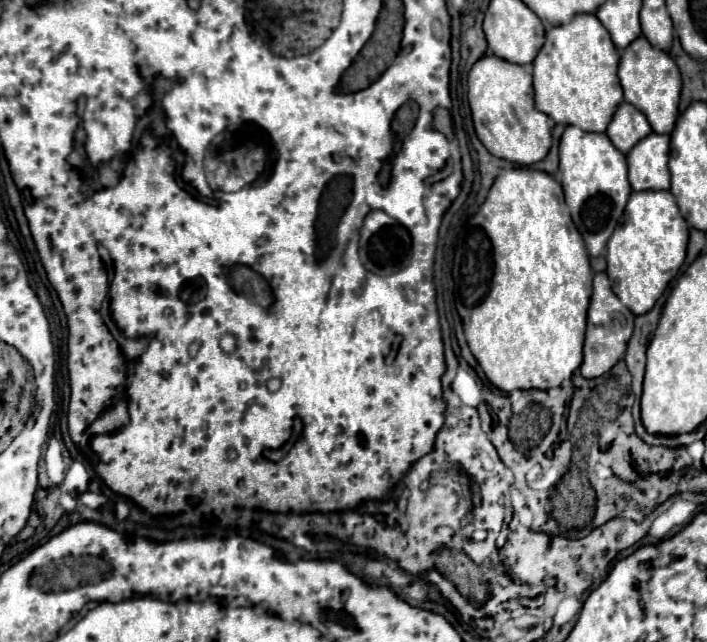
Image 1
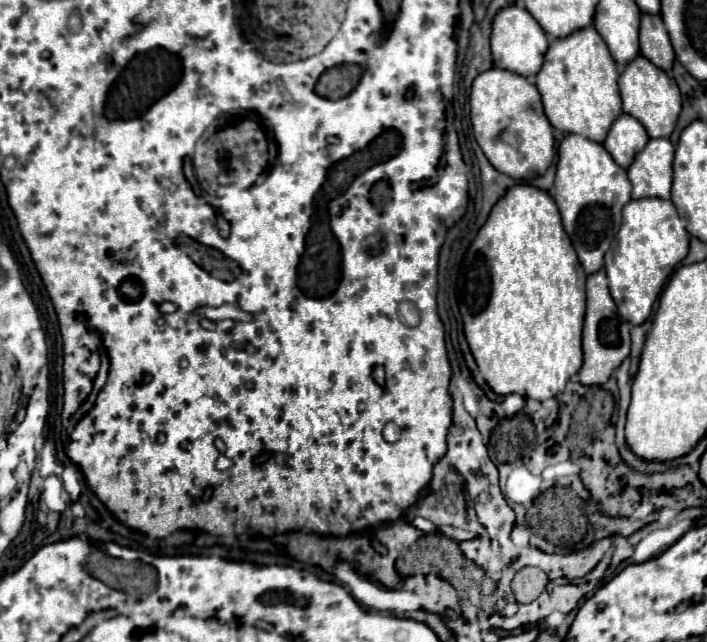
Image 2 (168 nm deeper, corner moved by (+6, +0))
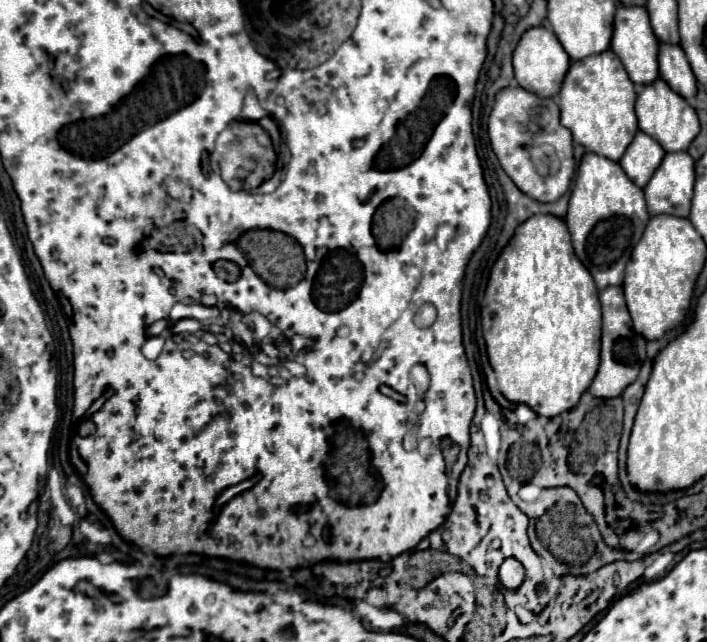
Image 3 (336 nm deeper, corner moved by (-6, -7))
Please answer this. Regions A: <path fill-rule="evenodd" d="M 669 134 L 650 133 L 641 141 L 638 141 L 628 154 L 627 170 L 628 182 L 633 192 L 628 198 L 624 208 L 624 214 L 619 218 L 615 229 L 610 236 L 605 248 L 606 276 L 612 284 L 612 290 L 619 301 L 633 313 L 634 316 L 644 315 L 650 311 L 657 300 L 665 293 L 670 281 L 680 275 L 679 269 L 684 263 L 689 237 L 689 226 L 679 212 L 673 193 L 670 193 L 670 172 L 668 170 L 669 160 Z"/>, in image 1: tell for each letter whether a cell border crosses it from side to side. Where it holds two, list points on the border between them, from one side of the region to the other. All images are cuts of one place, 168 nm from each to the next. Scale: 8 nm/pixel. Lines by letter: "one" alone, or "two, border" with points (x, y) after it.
A: two, border (668, 190), (646, 189), (633, 191)

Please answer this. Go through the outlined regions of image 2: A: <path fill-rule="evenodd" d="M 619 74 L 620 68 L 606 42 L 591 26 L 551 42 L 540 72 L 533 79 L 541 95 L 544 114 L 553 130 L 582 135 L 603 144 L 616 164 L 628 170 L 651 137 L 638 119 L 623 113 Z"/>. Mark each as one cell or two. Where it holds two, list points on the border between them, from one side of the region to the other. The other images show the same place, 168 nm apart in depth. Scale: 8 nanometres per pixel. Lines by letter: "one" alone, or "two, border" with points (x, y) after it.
A: two, border (622, 112), (611, 124), (603, 143)

